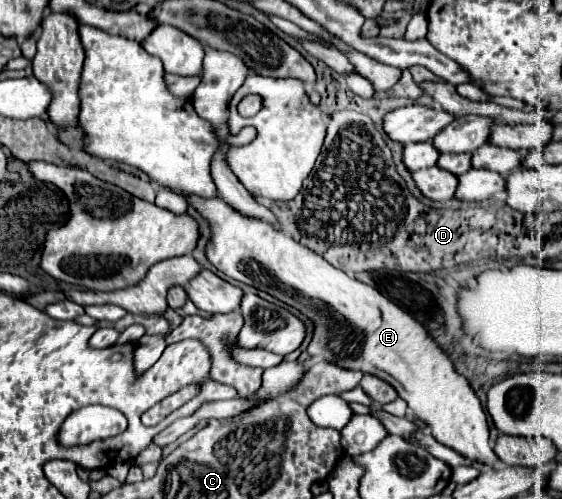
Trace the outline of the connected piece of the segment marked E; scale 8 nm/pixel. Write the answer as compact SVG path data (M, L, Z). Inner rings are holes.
M190 196L188 200L212 224L212 240L206 246L206 254L208 254L208 260L220 272L224 272L226 276L230 276L234 280L240 280L244 284L250 284L258 290L272 294L274 298L298 308L310 320L314 320L316 330L314 330L314 338L308 346L310 356L332 360L334 364L340 364L342 368L360 370L360 372L374 374L374 376L386 380L408 402L408 406L414 410L414 414L430 426L432 436L440 444L450 446L456 452L460 452L462 456L478 460L486 466L496 466L498 458L490 446L490 430L488 430L486 414L480 406L480 400L476 398L468 380L454 370L450 358L436 346L436 342L428 336L428 332L424 330L424 326L420 322L416 322L408 312L404 312L400 306L396 306L392 300L382 296L372 286L348 278L342 270L328 264L316 252L294 242L290 236L286 236L276 226L270 226L268 222L262 222L262 220L252 220L246 216L240 216L238 212L234 212L234 208L228 208L228 204L224 204L224 200L220 200L220 196L218 198Z

